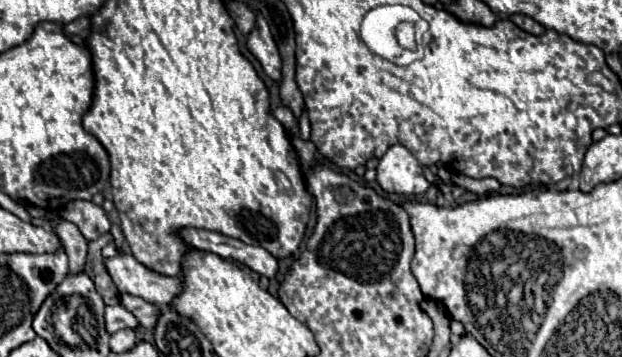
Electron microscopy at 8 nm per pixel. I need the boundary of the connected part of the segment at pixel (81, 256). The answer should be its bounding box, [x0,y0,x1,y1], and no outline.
[55,221,87,273]

